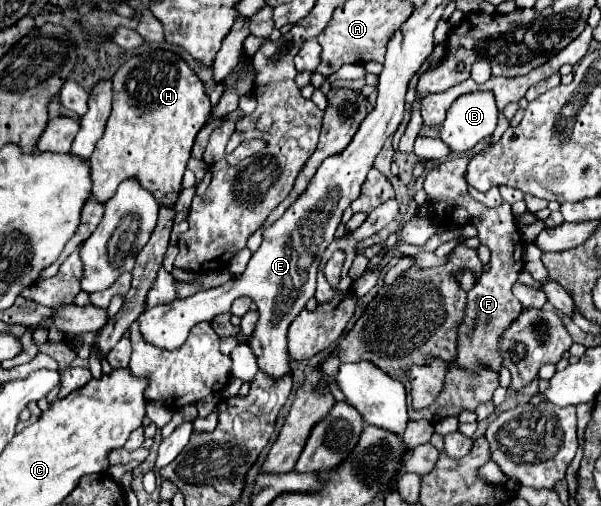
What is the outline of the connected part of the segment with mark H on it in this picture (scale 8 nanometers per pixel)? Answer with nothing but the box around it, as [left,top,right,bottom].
[88,50,210,206]

